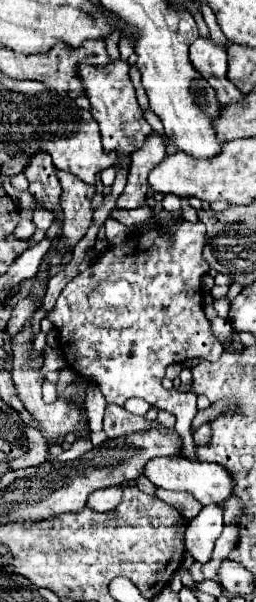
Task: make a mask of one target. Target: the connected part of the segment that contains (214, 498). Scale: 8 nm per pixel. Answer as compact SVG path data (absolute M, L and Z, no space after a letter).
M169 456L169 458L153 458L145 464L143 472L157 488L173 490L173 492L189 492L193 494L201 504L221 504L227 500L233 492L233 478L225 468L213 462L197 462L197 460L187 460L183 456Z

